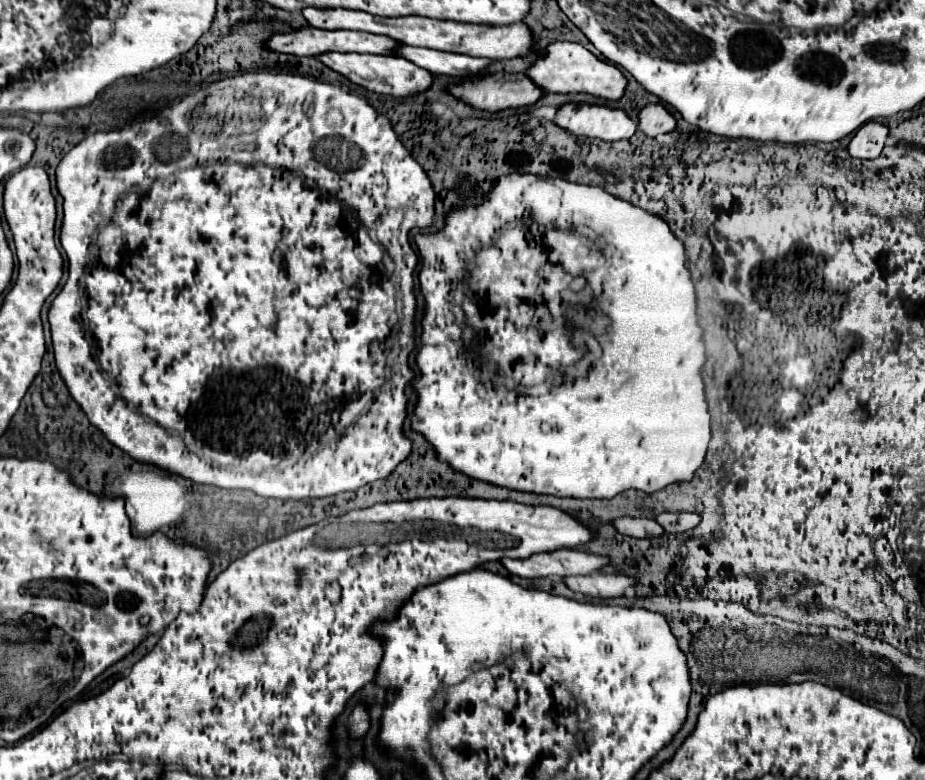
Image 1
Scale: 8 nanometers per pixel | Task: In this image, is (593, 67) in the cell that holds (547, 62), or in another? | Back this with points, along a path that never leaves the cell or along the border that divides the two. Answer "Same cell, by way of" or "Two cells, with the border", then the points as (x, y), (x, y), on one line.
Same cell, by way of (569, 74)

